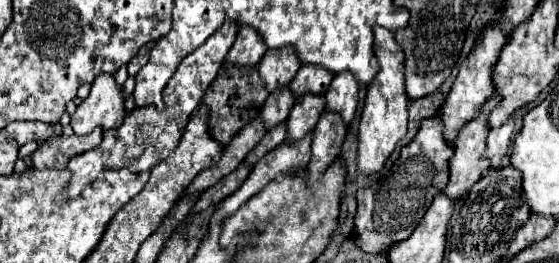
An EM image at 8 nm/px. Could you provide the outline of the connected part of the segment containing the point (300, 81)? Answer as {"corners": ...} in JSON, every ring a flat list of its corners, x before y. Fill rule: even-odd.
{"corners":[[301,66,293,82,289,84,289,88,295,98,303,94,325,94,331,80,333,80,333,74,329,74,321,66]]}

